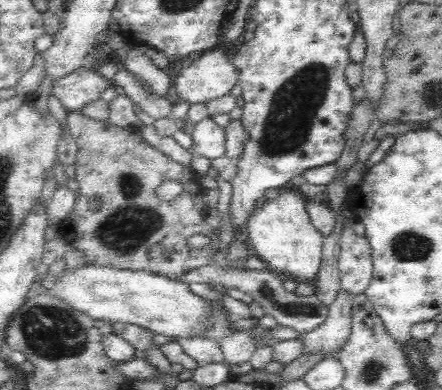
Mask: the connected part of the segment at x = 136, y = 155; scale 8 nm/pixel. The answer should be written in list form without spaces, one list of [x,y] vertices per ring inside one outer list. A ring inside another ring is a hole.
[[[78,111],[70,112],[67,116],[67,121],[69,124],[69,131],[75,142],[77,144],[77,151],[75,155],[75,179],[77,181],[77,197],[75,199],[73,208],[71,212],[67,215],[67,218],[61,222],[61,236],[69,238],[68,248],[71,250],[77,250],[78,252],[83,252],[85,256],[85,265],[99,265],[101,267],[111,267],[114,269],[121,270],[140,270],[140,271],[151,271],[151,247],[155,244],[163,245],[165,248],[165,260],[163,260],[163,265],[159,266],[159,271],[156,273],[161,273],[163,276],[169,276],[173,279],[177,279],[180,276],[183,276],[185,273],[191,272],[192,270],[207,266],[209,264],[215,263],[215,254],[199,254],[199,250],[192,249],[187,245],[187,240],[191,238],[194,234],[207,234],[210,230],[207,228],[207,223],[205,223],[205,209],[207,206],[201,203],[201,196],[203,195],[203,187],[198,182],[198,177],[195,172],[191,170],[191,167],[187,167],[179,162],[173,161],[170,157],[165,155],[163,152],[159,151],[156,147],[153,147],[143,139],[140,132],[139,125],[131,125],[130,127],[119,127],[112,126],[108,121],[105,120],[94,120],[93,118],[88,118],[83,116]],[[165,180],[179,180],[183,183],[184,189],[182,193],[172,201],[161,201],[157,196],[155,196],[155,188],[159,188],[161,182]]]

